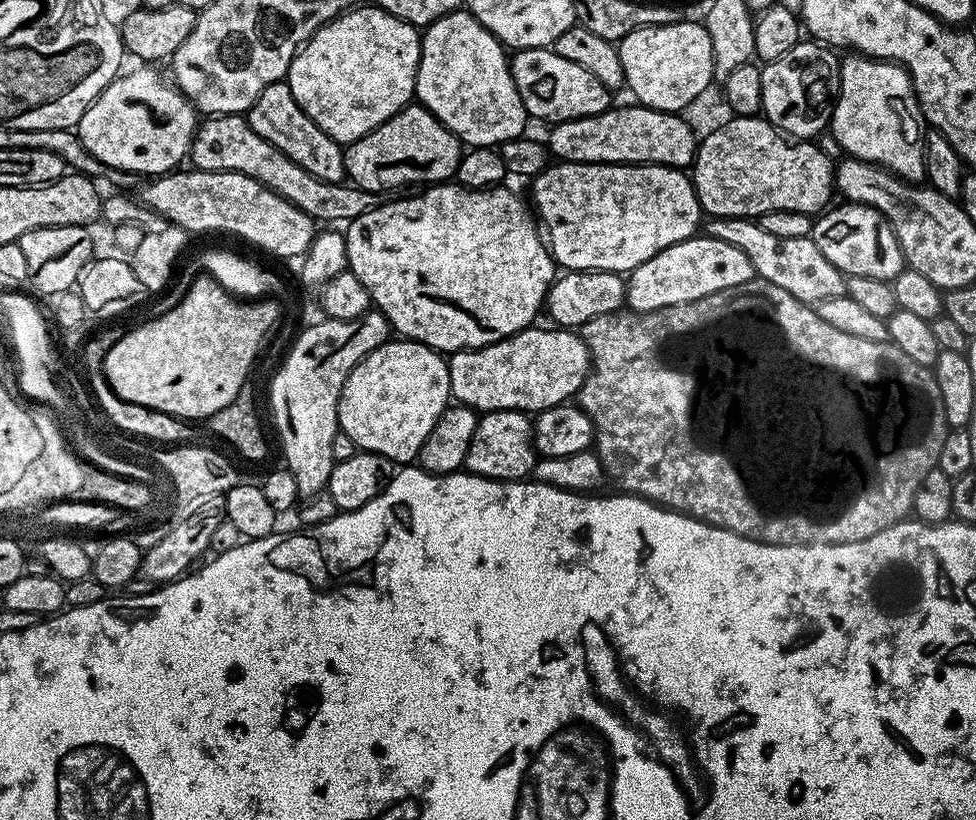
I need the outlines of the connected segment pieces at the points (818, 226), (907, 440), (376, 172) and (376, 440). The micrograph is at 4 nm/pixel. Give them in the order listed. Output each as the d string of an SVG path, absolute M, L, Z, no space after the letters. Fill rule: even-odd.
M844 202L841 205L841 208L829 207L815 217L811 238L818 250L822 250L822 254L826 254L826 258L830 258L830 262L834 262L834 266L838 266L845 277L861 276L889 282L895 280L906 268L906 261L890 222L869 204Z
M767 285L768 296L763 296L760 292L751 292L752 290L751 287L745 286L739 290L715 292L714 294L706 294L706 298L698 298L694 302L682 302L674 306L659 308L653 312L621 310L602 314L598 318L590 318L584 323L582 335L588 352L592 355L592 366L588 377L584 379L583 386L580 387L578 403L580 409L594 422L594 430L596 431L594 451L599 456L605 473L611 479L613 476L624 487L621 489L625 493L643 496L644 499L651 500L652 503L658 504L662 508L671 508L673 512L681 512L684 516L693 516L695 520L725 528L739 536L749 536L752 540L757 540L763 544L841 544L842 542L856 542L862 538L870 538L870 534L905 519L912 512L912 499L917 486L922 482L922 478L926 478L926 474L930 474L930 470L936 467L938 454L942 454L942 442L946 442L950 431L946 422L946 410L942 406L942 394L938 390L935 371L931 368L918 366L918 362L911 360L907 354L902 354L902 350L898 350L898 346L894 346L890 342L879 344L878 342L870 342L866 338L854 338L854 334L845 334L844 331L837 330L835 326L822 322L822 318L818 318L813 305L804 304L798 298L794 298L794 294L786 294L786 290L782 290L782 286Z
M409 103L407 108L394 114L382 126L378 126L361 140L344 148L344 170L347 179L364 191L379 194L386 193L387 188L400 188L403 184L427 185L429 182L448 182L456 175L456 167L460 165L462 142L442 122L430 114L423 104Z
M389 338L350 370L338 402L340 431L350 434L359 451L382 454L390 458L393 465L408 466L419 457L422 442L426 442L430 430L434 430L434 422L438 422L444 409L449 407L451 394L448 361L441 353L417 340Z

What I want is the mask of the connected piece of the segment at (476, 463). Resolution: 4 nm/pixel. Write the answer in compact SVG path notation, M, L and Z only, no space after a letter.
M494 410L485 412L476 421L474 438L470 438L470 450L466 450L464 468L475 476L491 480L523 480L531 477L538 453L532 438L533 417L518 410Z

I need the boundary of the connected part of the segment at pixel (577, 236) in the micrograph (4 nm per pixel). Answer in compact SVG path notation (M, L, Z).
M552 162L549 163L545 172L534 177L531 184L533 200L531 200L531 203L534 205L534 212L539 223L546 229L546 240L550 245L552 258L561 269L573 272L630 274L635 268L642 266L642 262L650 262L650 258L654 258L654 254L697 235L699 228L696 227L700 224L700 216L702 217L700 199L696 193L696 188L692 185L689 173L678 168L667 168L661 164L570 164L567 162Z

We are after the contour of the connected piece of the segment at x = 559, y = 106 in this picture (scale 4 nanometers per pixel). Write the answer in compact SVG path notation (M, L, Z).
M522 48L513 51L510 63L514 86L518 86L518 94L533 121L559 122L586 118L594 114L602 114L610 106L610 100L608 100L610 89L602 86L602 82L598 82L598 78L594 78L594 74L590 74L590 70L582 70L582 66L578 66L578 62L569 62L567 58L562 58L562 54L558 54L552 48Z

